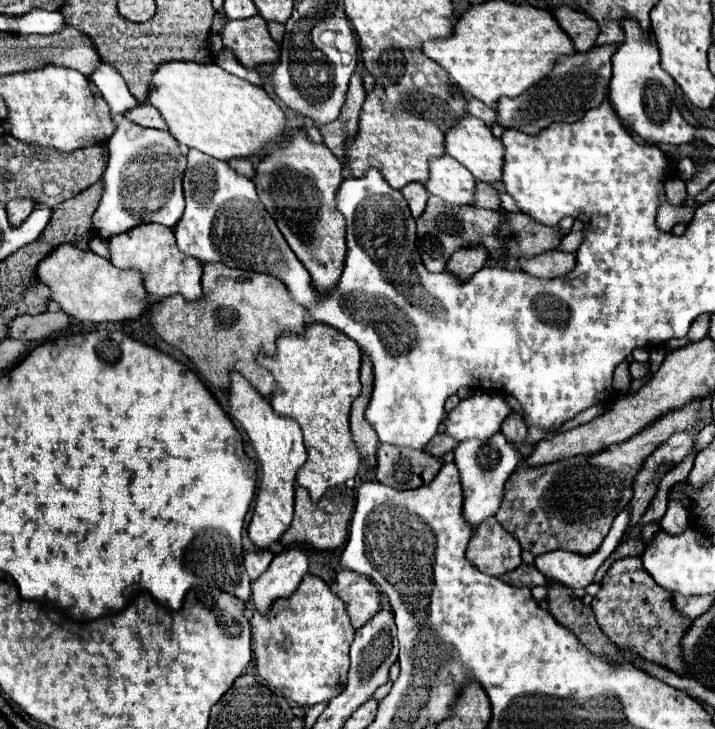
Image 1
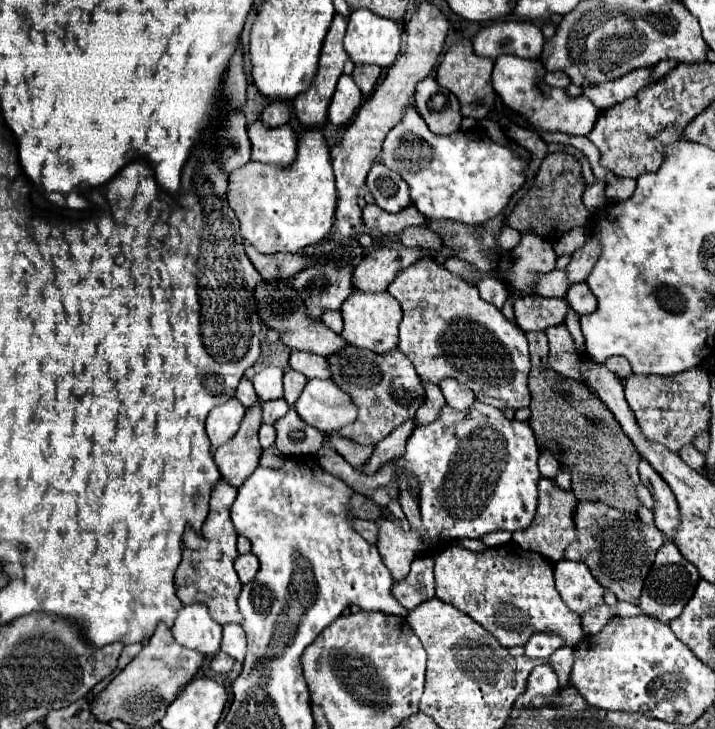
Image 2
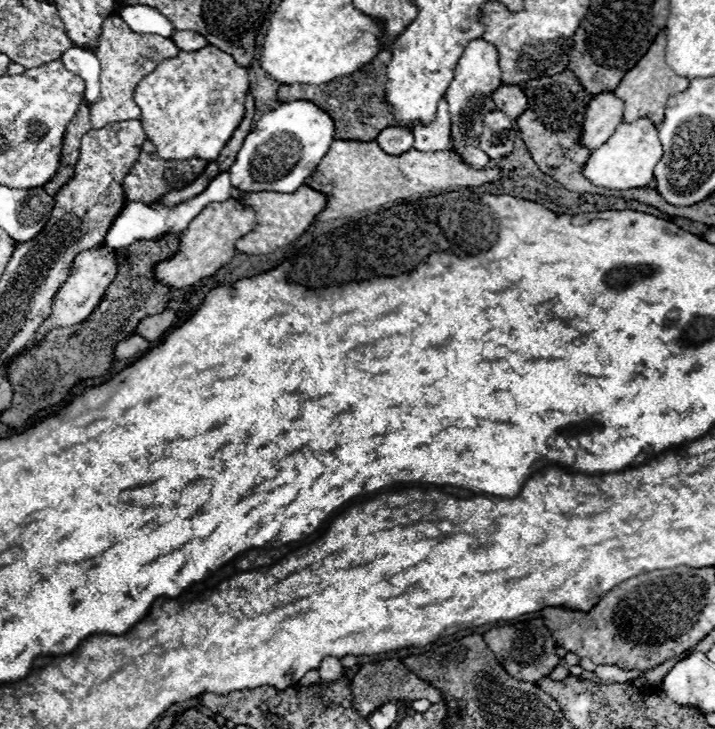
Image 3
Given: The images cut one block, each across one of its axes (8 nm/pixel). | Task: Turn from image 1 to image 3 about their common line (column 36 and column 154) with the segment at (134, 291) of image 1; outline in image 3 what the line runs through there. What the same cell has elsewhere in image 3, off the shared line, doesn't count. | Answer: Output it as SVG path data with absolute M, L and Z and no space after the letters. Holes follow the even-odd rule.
M228 198L226 202L214 202L202 210L194 222L190 222L188 230L180 234L178 252L170 260L162 260L154 268L154 276L158 282L168 286L170 290L180 290L196 284L202 278L216 274L224 264L232 260L236 254L234 242L248 234L254 228L254 212L242 204L242 200Z

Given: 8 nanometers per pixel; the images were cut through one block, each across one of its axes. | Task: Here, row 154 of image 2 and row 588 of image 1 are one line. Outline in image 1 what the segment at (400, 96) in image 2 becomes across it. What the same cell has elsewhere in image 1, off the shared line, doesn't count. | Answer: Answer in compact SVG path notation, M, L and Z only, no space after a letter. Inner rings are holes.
M348 570L340 572L336 576L336 594L342 598L350 624L356 630L380 610L380 590L366 576Z

